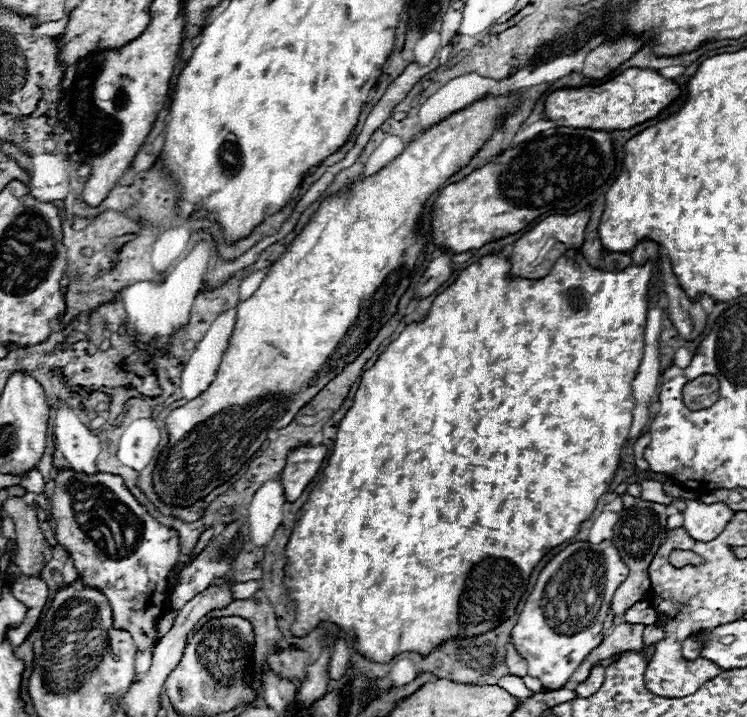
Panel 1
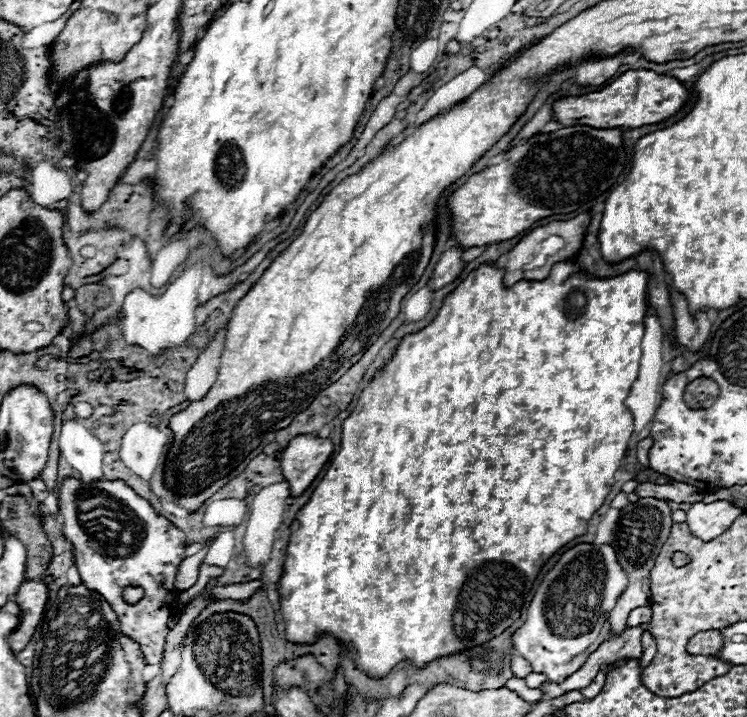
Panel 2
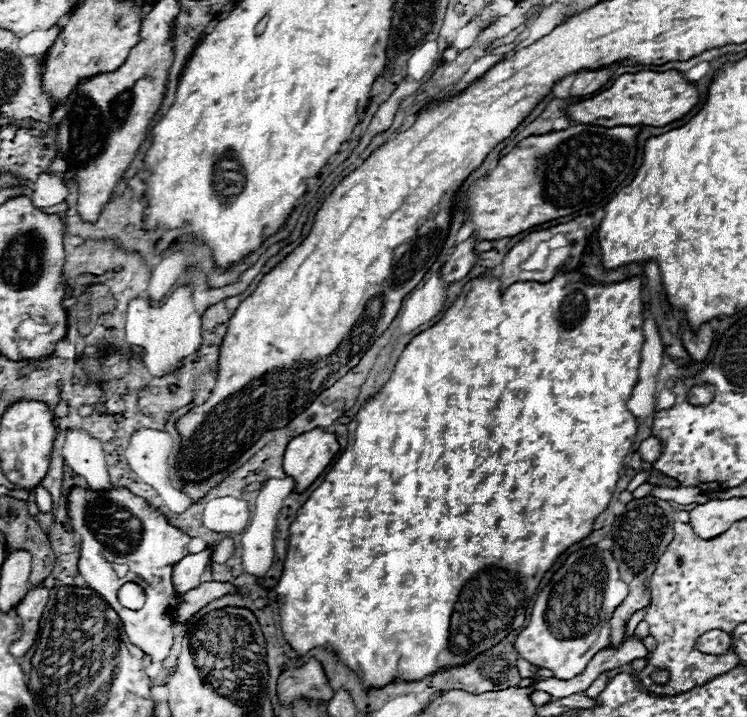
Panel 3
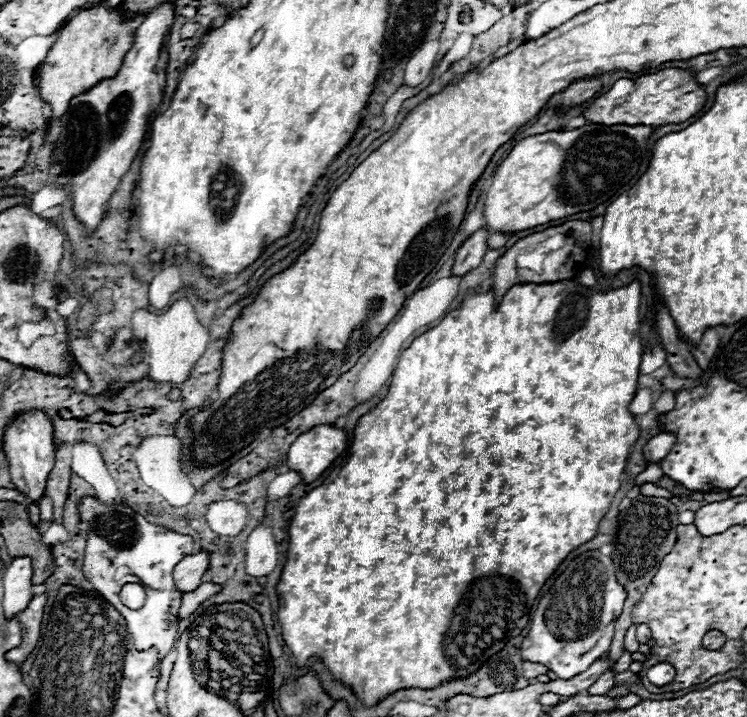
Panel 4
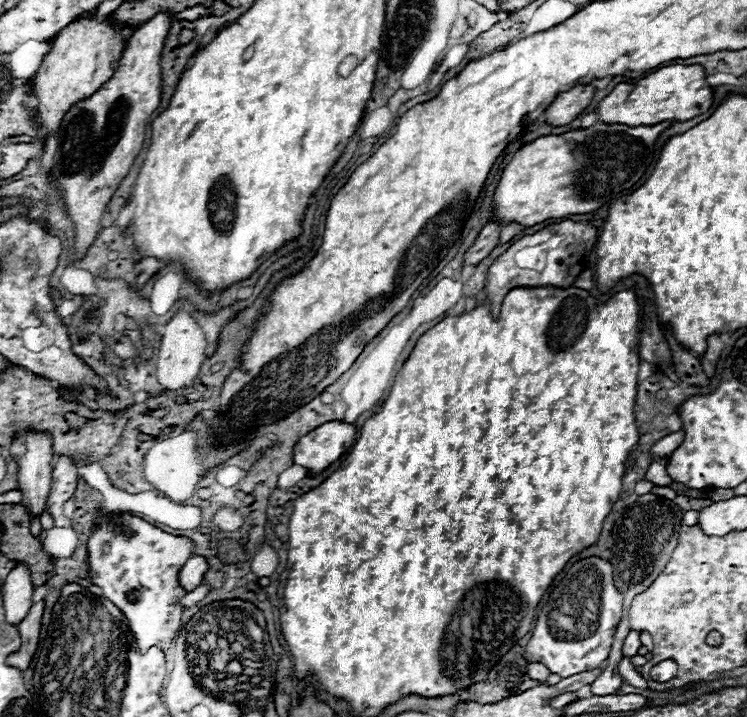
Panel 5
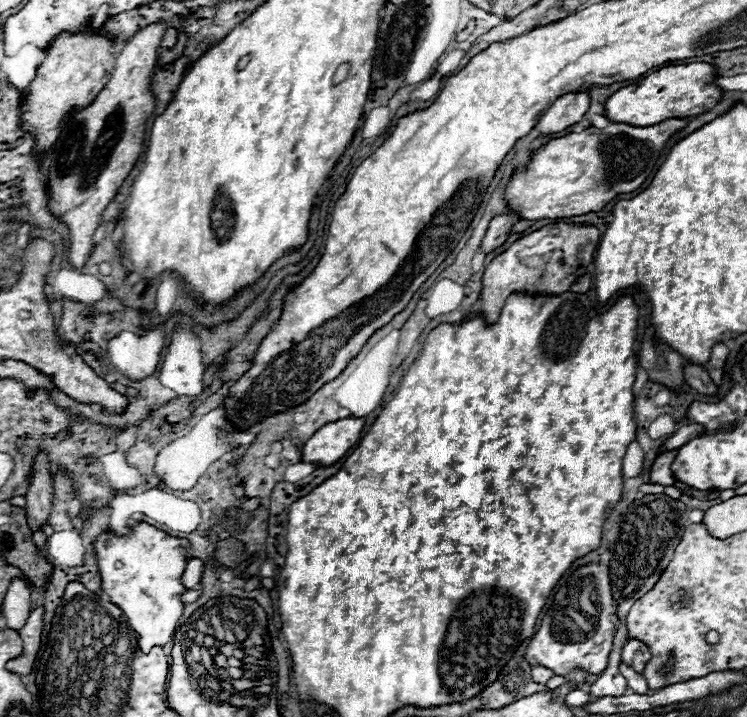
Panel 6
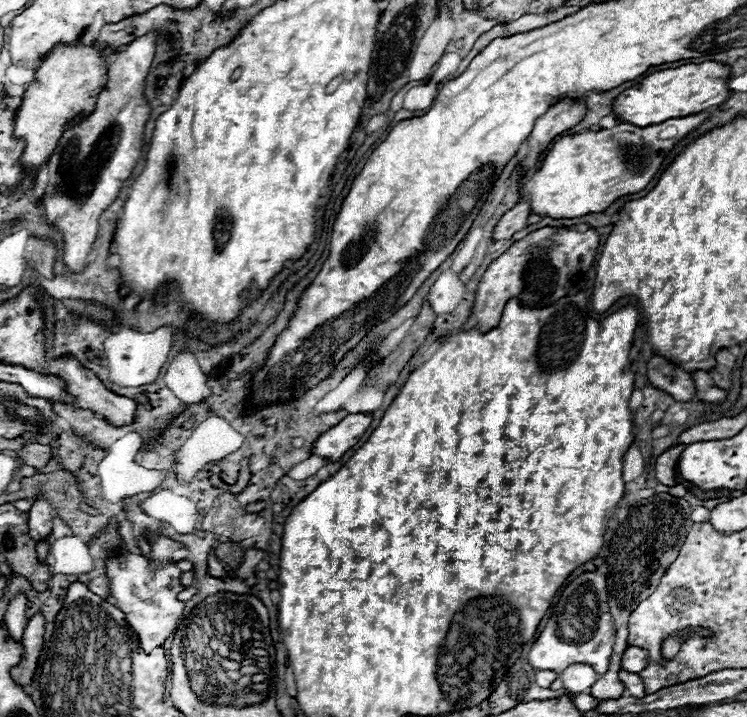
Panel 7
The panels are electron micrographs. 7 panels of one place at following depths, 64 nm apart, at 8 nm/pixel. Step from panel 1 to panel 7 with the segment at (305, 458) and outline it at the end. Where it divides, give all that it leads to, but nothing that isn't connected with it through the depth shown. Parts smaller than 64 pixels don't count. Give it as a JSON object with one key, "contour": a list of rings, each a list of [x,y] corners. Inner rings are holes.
{"contour":[[[348,414],[342,422],[322,432],[312,444],[312,454],[322,456],[328,462],[340,460],[344,452],[348,452],[366,432],[372,418],[368,414]]]}

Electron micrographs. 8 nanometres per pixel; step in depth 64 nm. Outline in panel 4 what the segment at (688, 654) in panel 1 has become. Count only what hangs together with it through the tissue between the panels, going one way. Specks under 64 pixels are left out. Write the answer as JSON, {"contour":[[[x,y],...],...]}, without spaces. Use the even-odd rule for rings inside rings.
{"contour":[[[710,630],[710,632],[702,638],[702,646],[704,646],[706,650],[720,650],[724,644],[726,644],[726,636],[724,636],[722,632],[718,632],[718,630]]]}

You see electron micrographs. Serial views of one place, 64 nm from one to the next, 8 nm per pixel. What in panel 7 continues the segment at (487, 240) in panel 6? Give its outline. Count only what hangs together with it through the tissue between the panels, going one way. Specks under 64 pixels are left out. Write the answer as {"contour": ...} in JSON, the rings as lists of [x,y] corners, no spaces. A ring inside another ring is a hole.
{"contour":[[[522,202],[522,204],[516,204],[512,210],[508,210],[500,220],[498,224],[494,226],[494,232],[492,232],[492,242],[500,242],[500,240],[508,240],[514,232],[522,230],[524,224],[526,224],[526,218],[530,216],[530,204],[528,202]]]}

